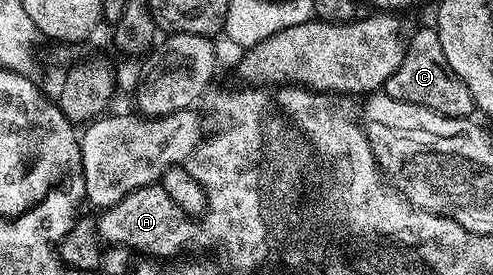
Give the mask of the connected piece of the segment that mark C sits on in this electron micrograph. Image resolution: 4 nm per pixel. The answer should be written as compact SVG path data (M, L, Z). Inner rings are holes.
M433 25L409 35L404 60L400 60L400 68L396 68L396 72L392 72L386 81L384 92L396 100L420 104L449 118L470 118L476 110L472 92L468 92L468 84L464 84L464 80L452 72L452 64L448 64L448 56L444 56L444 47L440 44L440 36Z

